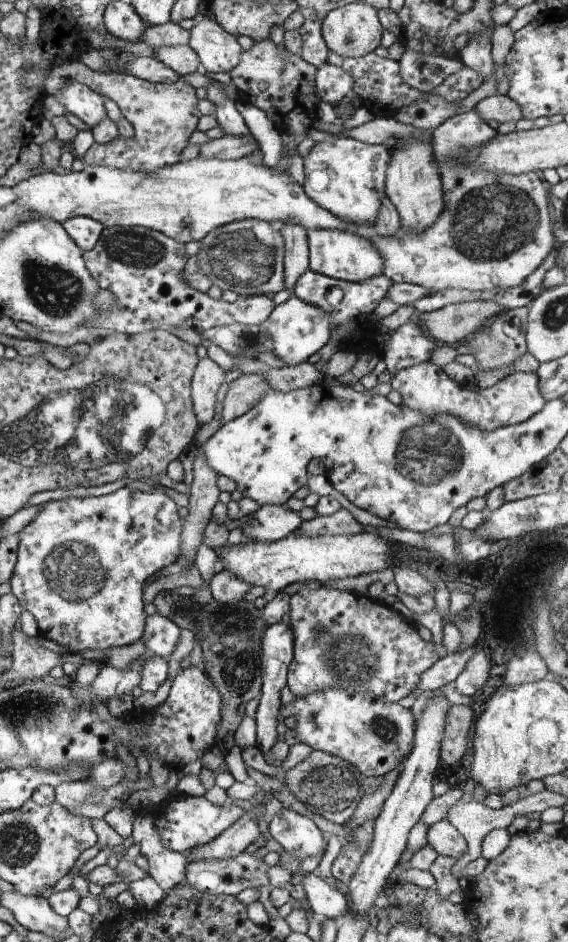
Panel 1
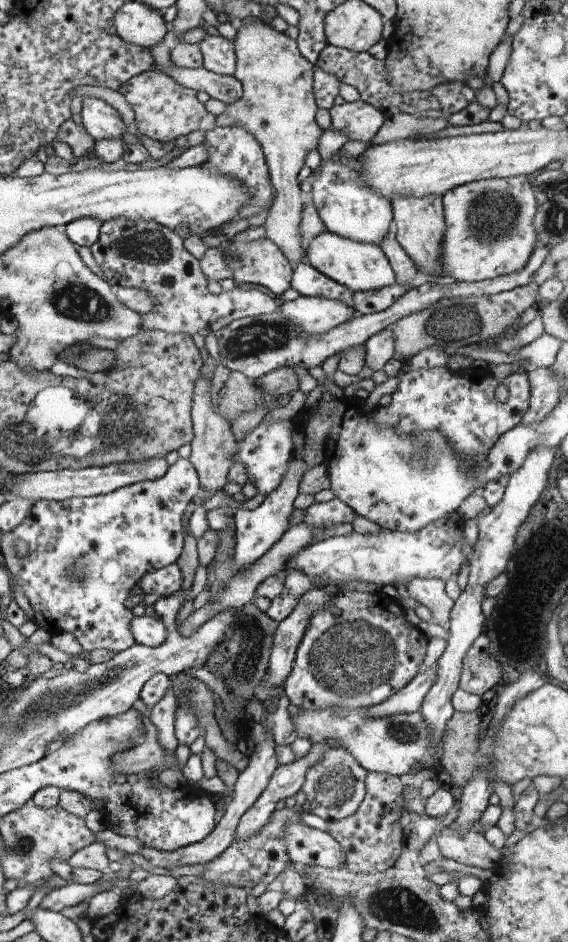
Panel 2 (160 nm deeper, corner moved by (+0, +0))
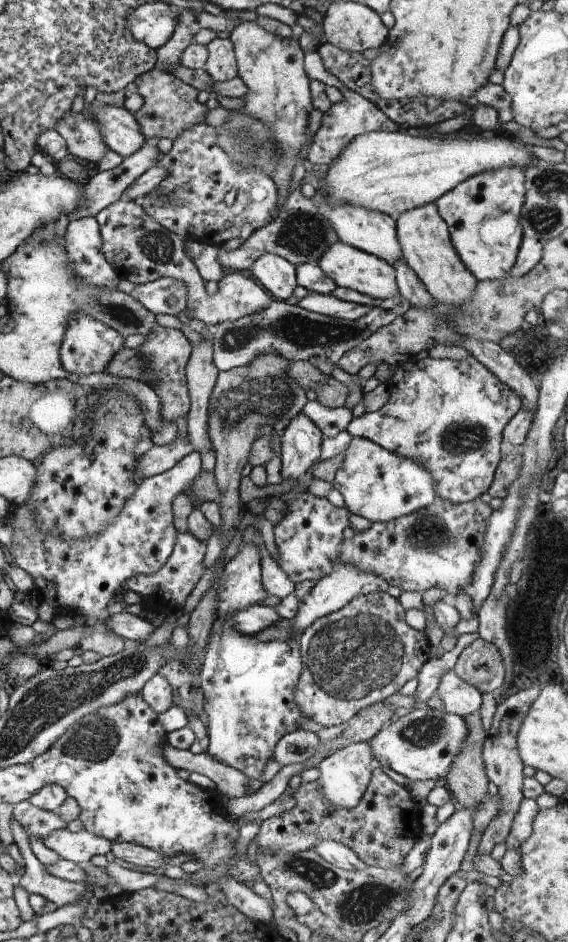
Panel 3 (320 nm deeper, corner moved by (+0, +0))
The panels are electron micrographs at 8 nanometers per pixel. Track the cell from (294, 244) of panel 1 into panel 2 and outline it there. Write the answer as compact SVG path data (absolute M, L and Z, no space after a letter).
M246 17L240 24L236 24L237 33L233 39L236 55L236 68L233 74L243 84L243 95L233 103L227 104L226 109L214 118L218 127L238 125L245 128L262 147L272 186L276 190L276 197L268 210L264 226L266 238L270 239L284 256L291 262L293 268L302 262L300 219L303 211L300 201L300 184L298 174L305 165L304 160L310 150L317 148L323 130L316 123L315 114L318 110L313 93L314 65L301 55L295 40L286 33L281 33L267 25L264 20L256 17Z

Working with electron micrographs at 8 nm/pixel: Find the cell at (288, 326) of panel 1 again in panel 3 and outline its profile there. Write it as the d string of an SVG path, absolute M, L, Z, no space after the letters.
M312 291L299 301L299 306L335 319L355 321L366 316L374 307L337 299L332 293L325 295Z

